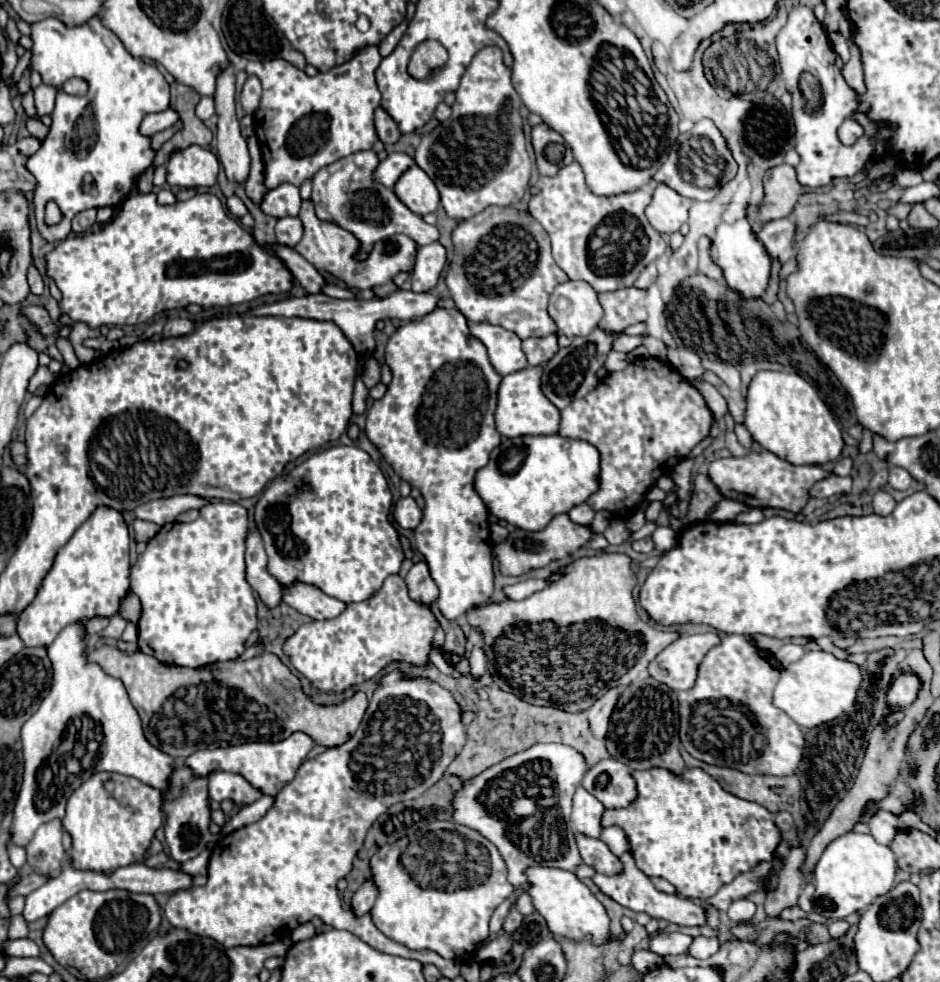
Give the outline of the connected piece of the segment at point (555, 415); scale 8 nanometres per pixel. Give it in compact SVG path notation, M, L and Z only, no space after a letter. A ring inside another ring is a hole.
M525 367L501 379L495 409L495 425L501 435L505 437L551 435L559 429L559 409L541 391L541 375L543 367Z

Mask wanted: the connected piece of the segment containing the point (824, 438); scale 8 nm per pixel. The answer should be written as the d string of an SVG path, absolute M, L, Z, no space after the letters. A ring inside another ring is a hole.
M759 371L749 383L743 425L751 433L753 441L757 441L763 449L775 453L779 459L785 459L793 465L823 465L823 463L835 461L835 459L839 459L841 449L845 445L843 437L841 437L841 431L839 431L839 425L835 423L831 411L819 399L817 391L797 373Z

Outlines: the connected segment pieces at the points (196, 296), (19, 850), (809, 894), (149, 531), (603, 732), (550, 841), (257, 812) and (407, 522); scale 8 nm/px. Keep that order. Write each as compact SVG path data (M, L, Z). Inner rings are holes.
M155 193L133 195L121 205L115 219L89 233L69 235L45 255L45 273L63 295L59 303L61 311L91 329L101 325L137 325L161 311L187 305L213 309L249 303L261 295L283 295L293 289L293 275L281 273L281 269L281 261L267 253L251 233L229 217L223 203L211 193L199 193L173 205L159 205Z
M9 845L9 849L11 849L11 863L19 869L19 867L23 867L25 863L27 863L27 857L25 857L25 849L23 847L19 847L19 845Z
M805 885L803 891L801 891L801 897L799 897L799 907L805 912L813 910L813 895L815 888L813 885Z
M135 519L133 523L133 531L135 531L135 541L149 541L151 537L155 537L155 533L159 531L159 525L151 523L151 521L143 521L143 519Z
M623 687L617 689L609 689L603 697L599 697L589 709L587 709L587 717L589 717L589 729L596 738L605 739L607 735L607 725L609 725L609 717L615 709L615 701L619 699L619 693L623 691Z
M537 743L525 751L519 751L499 761L497 765L487 767L473 779L465 781L451 801L453 821L479 831L485 839L489 839L499 849L509 869L509 881L515 887L525 883L525 877L527 877L525 871L529 867L543 865L543 867L559 867L559 869L573 871L581 863L581 857L577 851L573 829L565 821L569 821L571 797L579 787L587 769L589 767L585 763L585 757L577 749L569 745L559 745L559 743Z
M263 795L263 797L261 797L259 801L255 801L253 805L247 805L247 807L243 807L243 809L239 809L239 813L233 815L233 817L221 827L221 833L227 835L227 833L231 833L231 831L235 831L235 829L241 829L241 827L245 827L245 825L249 825L249 823L259 821L259 819L273 807L273 803L275 803L275 797L273 797L273 795Z
M401 497L395 503L393 517L403 529L415 529L419 525L419 521L421 521L421 509L417 507L413 497Z

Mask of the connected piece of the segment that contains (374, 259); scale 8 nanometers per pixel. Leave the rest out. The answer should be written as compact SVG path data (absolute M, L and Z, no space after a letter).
M303 201L301 211L299 211L299 219L305 227L305 233L303 233L303 239L299 241L299 245L295 247L295 251L299 255L303 255L317 271L329 273L329 275L341 279L349 289L373 289L377 285L385 285L395 275L399 275L403 271L411 271L415 265L417 243L411 241L411 237L407 237L407 235L393 235L389 239L375 243L369 259L363 263L357 263L353 259L353 253L357 249L355 237L351 237L351 233L347 233L345 229L339 229L337 225L319 221L315 217L311 201Z

